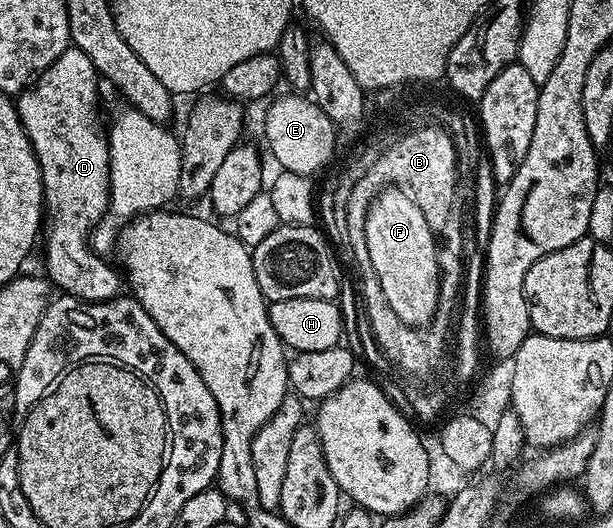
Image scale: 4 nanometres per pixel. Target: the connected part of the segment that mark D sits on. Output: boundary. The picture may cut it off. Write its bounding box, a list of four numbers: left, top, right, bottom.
[17,46,121,304]

